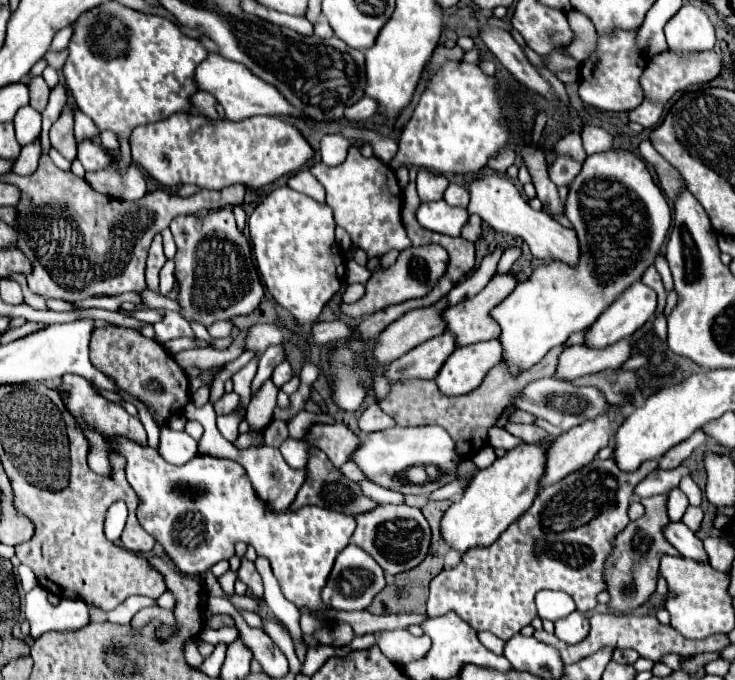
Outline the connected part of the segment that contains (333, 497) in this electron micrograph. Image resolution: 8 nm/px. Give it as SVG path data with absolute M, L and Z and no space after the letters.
M318 448L308 450L308 464L306 464L306 480L302 484L302 490L296 494L292 506L288 510L296 510L302 508L306 504L316 504L322 508L330 508L330 510L338 510L344 514L360 514L360 512L368 512L372 508L376 508L376 502L372 502L370 498L366 498L364 494L360 494L360 488L356 482L350 482L346 476L342 476L332 462L326 458L324 452L320 452Z

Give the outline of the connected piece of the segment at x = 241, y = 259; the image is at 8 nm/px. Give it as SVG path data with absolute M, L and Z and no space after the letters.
M232 208L212 210L206 218L176 216L170 222L170 230L178 246L174 256L174 276L178 282L176 300L180 302L180 314L188 322L200 322L208 328L218 320L248 314L260 304L264 286L250 256L250 242L236 230Z

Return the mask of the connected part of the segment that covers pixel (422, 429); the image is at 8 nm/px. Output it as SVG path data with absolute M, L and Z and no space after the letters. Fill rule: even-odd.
M394 426L394 428L372 432L372 434L360 438L360 444L352 452L350 460L362 470L362 474L370 482L374 482L382 488L390 488L390 490L396 490L402 494L428 494L456 478L454 472L460 462L460 456L454 450L454 442L452 442L450 434L442 426L418 426L418 428ZM410 466L436 466L440 474L436 480L430 480L422 486L410 484L410 482L402 484L400 478Z

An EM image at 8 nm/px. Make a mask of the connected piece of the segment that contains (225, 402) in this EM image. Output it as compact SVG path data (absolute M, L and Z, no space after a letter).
M234 392L224 393L224 395L214 404L217 416L231 413L239 403L239 396Z

